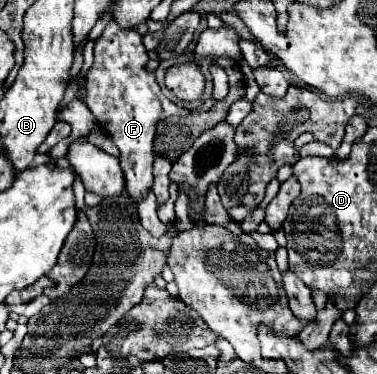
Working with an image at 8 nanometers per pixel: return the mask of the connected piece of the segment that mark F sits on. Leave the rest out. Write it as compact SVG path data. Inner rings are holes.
M115 20L111 24L115 28L105 28L95 42L95 62L87 70L81 98L101 128L113 138L113 144L119 148L127 192L139 200L153 184L153 140L159 120L169 116L185 116L189 110L173 104L161 94L155 74L145 68L149 56L143 46L143 36L135 28L119 28Z

